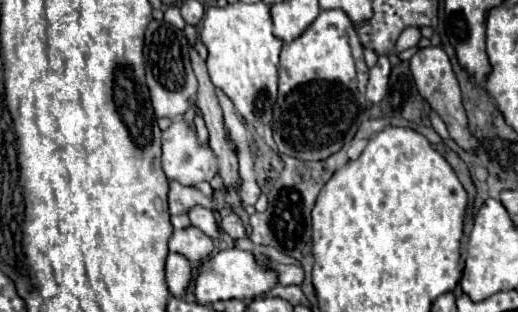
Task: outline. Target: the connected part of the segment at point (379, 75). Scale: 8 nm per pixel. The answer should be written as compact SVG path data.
M379 56L379 62L369 70L369 82L367 82L367 100L377 104L387 92L389 86L389 74L391 74L391 64L387 56Z

